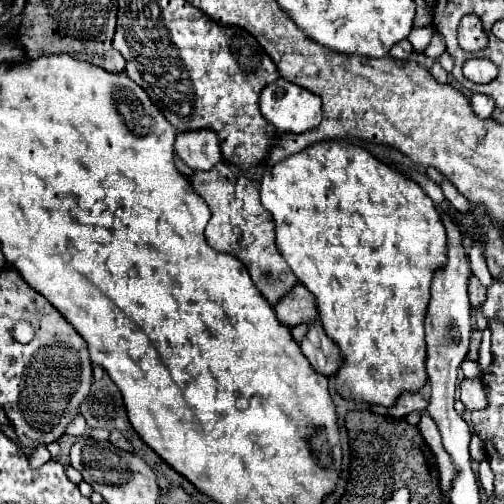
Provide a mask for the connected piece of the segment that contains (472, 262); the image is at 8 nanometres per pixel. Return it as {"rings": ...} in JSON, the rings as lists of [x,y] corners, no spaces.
{"rings":[[[475,242],[475,246],[471,246],[471,252],[469,252],[469,268],[483,282],[483,286],[489,286],[493,282],[493,276],[489,274],[487,264],[485,264],[485,258],[483,258],[483,246],[479,242]]]}

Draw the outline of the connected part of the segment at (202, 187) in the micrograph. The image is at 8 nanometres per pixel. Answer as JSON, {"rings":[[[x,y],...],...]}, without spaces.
{"rings":[[[219,162],[215,168],[207,172],[193,172],[189,176],[193,190],[209,204],[211,220],[207,224],[205,236],[207,242],[217,252],[227,252],[239,258],[247,270],[259,292],[265,296],[269,304],[275,304],[283,294],[287,294],[297,278],[287,262],[281,258],[275,244],[275,222],[270,213],[259,202],[259,182],[247,176],[235,174],[229,164]]]}

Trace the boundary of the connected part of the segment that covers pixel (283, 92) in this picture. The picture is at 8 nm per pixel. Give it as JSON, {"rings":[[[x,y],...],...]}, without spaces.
{"rings":[[[279,78],[261,92],[261,114],[281,134],[303,134],[319,126],[321,98]]]}

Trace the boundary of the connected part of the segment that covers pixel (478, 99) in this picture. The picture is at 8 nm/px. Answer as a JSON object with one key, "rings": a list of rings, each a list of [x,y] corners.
{"rings":[[[473,94],[469,98],[469,102],[473,106],[473,112],[479,118],[491,118],[491,96],[487,96],[487,94]]]}

